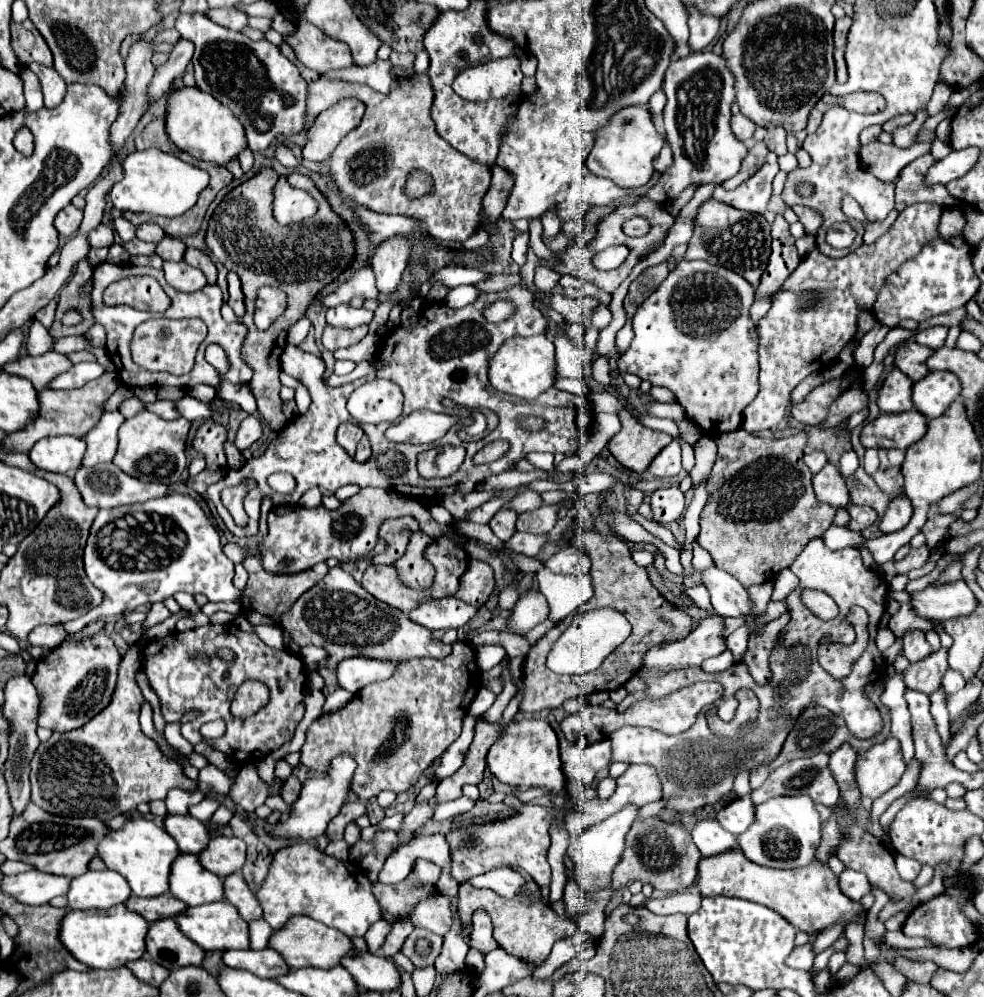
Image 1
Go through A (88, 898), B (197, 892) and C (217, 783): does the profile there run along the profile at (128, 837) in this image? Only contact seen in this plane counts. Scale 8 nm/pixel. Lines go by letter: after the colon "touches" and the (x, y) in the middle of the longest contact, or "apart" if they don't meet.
A: touches (122, 876)
B: touches (170, 872)
C: apart

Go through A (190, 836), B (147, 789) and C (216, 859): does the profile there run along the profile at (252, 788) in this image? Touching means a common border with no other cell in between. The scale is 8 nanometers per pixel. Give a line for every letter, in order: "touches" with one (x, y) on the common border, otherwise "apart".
A: apart
B: apart
C: apart

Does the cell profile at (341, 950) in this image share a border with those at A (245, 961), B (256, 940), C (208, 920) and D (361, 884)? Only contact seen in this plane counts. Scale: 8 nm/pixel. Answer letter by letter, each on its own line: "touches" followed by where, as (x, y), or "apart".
A: touches (281, 956)
B: touches (269, 938)
C: apart
D: touches (315, 920)

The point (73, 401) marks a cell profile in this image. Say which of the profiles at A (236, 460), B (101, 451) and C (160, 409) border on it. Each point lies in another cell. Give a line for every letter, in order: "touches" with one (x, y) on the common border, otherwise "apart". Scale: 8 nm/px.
A: apart
B: touches (95, 425)
C: apart

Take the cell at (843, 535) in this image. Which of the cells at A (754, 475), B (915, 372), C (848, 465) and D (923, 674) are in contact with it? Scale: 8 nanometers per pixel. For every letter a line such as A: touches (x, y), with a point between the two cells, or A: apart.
A: touches (826, 530)
B: apart
C: apart
D: apart

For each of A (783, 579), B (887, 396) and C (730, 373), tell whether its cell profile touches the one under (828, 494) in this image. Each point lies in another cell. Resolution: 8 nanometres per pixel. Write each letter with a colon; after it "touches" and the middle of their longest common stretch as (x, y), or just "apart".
A: apart
B: apart
C: apart

